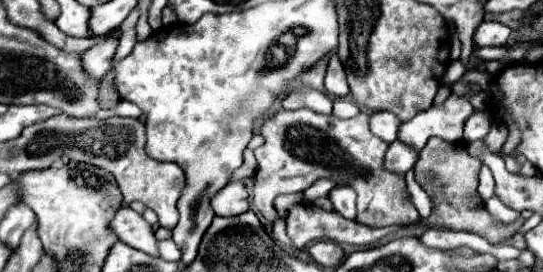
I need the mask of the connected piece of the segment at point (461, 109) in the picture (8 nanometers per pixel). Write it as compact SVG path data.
M452 94L446 102L432 104L428 110L422 110L412 120L404 122L400 126L398 140L408 142L416 150L422 150L428 138L434 134L442 134L442 140L446 142L460 142L464 122L474 112L476 110L466 98L458 98Z

